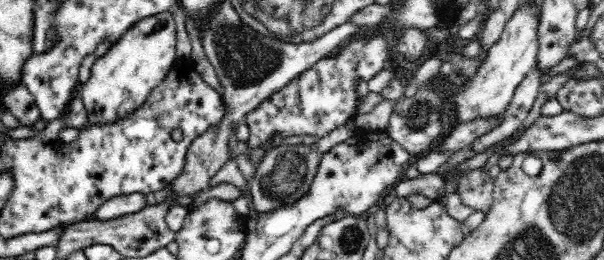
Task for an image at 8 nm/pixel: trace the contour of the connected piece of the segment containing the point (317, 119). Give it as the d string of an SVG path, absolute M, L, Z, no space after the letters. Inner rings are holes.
M383 38L375 40L353 40L333 58L321 58L311 68L305 69L283 88L269 98L263 100L245 116L249 123L250 136L248 142L253 146L251 158L257 160L259 146L267 142L275 132L289 136L289 134L313 134L323 138L331 130L345 124L355 112L357 94L353 94L353 82L359 78L373 78L377 72L383 70L383 54L387 52L387 44Z

